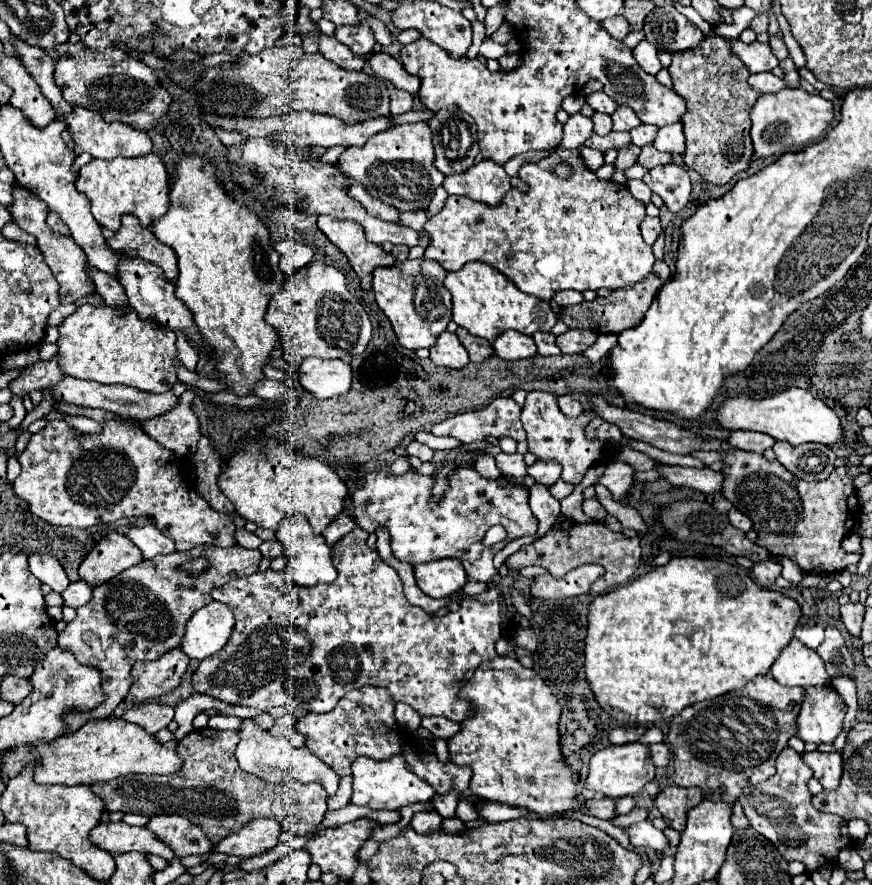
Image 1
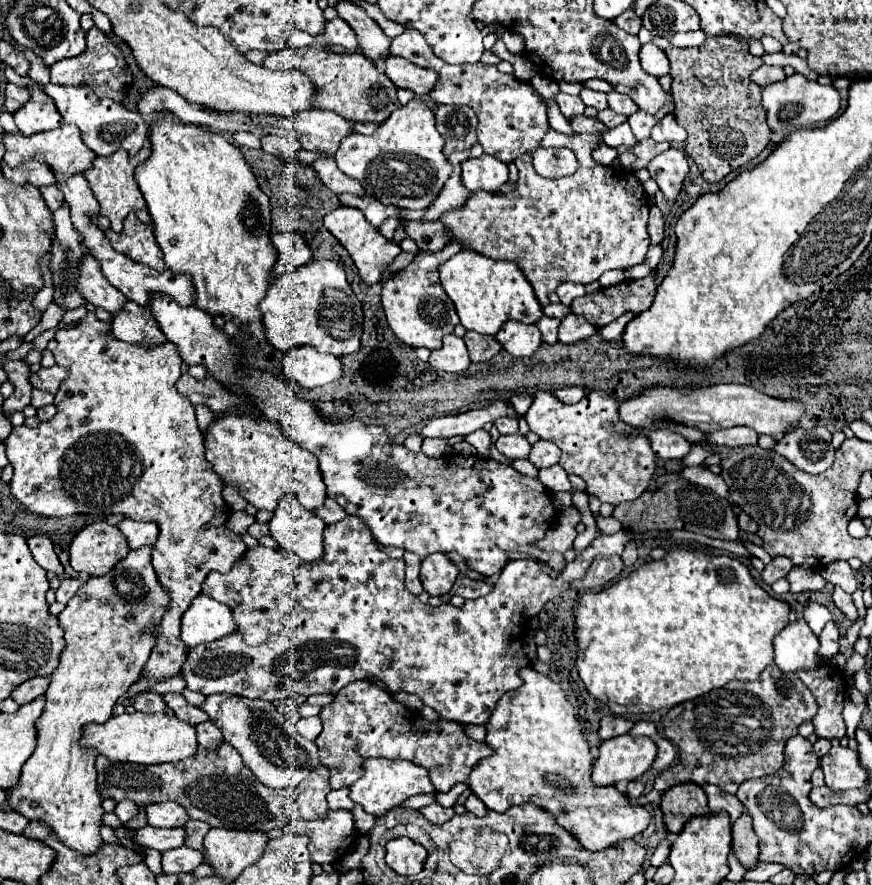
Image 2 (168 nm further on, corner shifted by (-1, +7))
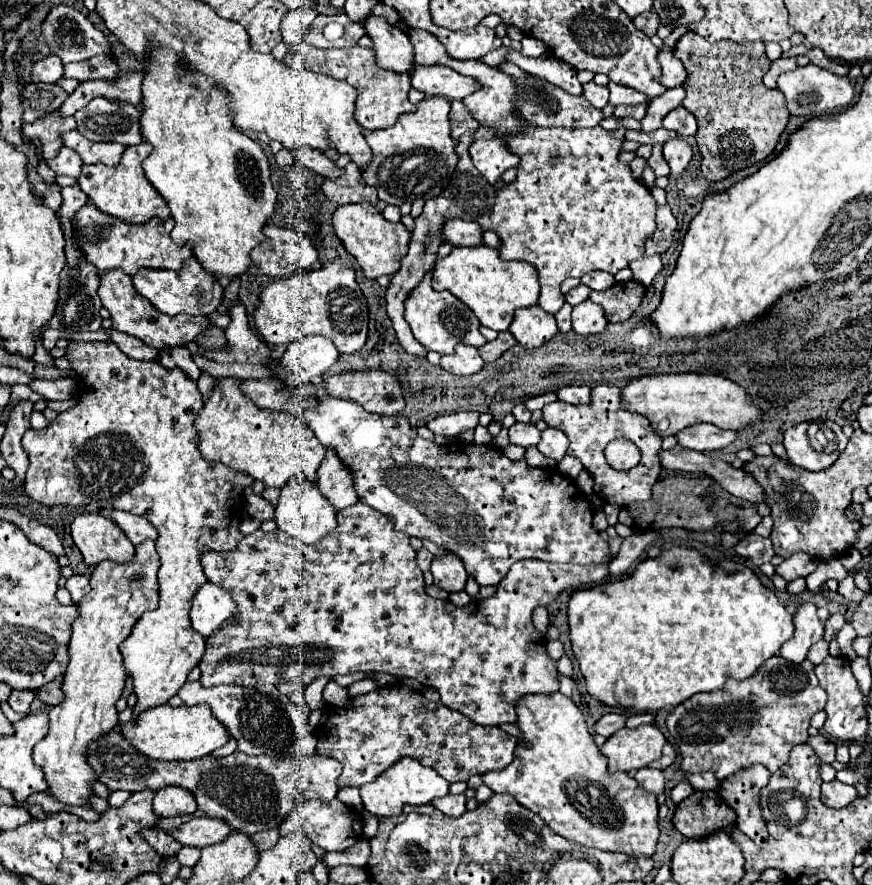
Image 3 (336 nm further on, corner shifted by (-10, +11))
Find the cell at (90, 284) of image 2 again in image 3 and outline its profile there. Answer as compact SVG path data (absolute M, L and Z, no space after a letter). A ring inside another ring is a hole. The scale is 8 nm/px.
M113 269L105 277L101 277L99 297L101 297L103 307L109 309L109 313L111 313L115 331L133 335L133 337L141 339L145 345L157 347L157 349L193 343L201 335L201 329L205 329L205 321L209 321L207 317L185 317L185 315L169 317L169 315L159 313L157 309L153 309L153 305L149 305L149 301L145 301L145 297L141 297L135 291L131 277L127 273L123 273L121 269L117 269L117 271Z

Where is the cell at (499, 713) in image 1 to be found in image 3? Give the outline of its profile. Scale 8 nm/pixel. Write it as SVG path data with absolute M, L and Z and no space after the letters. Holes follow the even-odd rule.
M561 693L547 695L525 695L517 703L517 725L523 729L531 747L517 747L515 763L483 775L483 783L495 793L513 795L523 807L541 815L541 819L561 837L575 841L583 847L593 847L609 853L625 853L629 857L653 857L659 827L657 827L657 795L645 791L633 777L625 781L625 775L617 779L607 773L607 761L599 753L593 735L587 731L585 717L577 705Z

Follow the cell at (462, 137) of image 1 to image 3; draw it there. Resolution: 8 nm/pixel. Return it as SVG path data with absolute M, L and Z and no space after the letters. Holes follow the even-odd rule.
M461 101L451 103L451 137L459 139L465 131L475 131L479 121L469 113L469 109Z

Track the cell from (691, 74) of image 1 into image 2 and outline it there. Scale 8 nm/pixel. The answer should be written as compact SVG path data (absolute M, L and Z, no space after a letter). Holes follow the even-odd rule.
M708 37L700 47L668 47L666 49L672 75L672 97L674 97L674 115L678 125L688 133L684 151L700 167L706 181L722 181L730 171L758 157L764 147L770 143L770 129L766 125L766 113L760 103L760 87L750 81L750 73L762 65L760 57L750 55L748 43L738 37Z

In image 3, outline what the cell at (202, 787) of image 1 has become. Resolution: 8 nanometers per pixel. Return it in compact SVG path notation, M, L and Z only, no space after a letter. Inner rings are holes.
M117 729L105 733L101 741L89 745L89 765L97 773L97 781L105 783L111 791L143 791L161 789L167 785L181 785L189 789L199 809L209 817L227 821L239 833L257 833L277 829L293 807L303 799L331 801L337 795L337 777L341 765L333 757L249 757L245 753L231 753L223 759L211 755L193 761L157 761L139 753Z

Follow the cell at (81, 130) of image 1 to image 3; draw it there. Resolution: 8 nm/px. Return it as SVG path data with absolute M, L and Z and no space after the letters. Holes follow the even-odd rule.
M95 97L75 113L77 131L89 141L115 141L123 145L139 145L141 111L127 101L111 101ZM101 121L101 123L99 123Z

